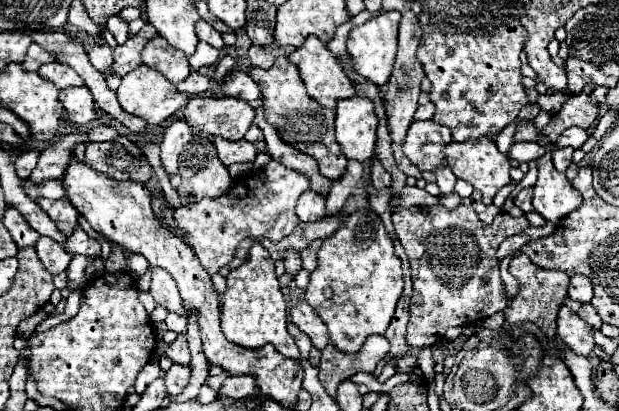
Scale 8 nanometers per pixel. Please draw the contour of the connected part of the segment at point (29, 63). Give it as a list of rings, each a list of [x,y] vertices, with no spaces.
[[[32,44],[30,50],[26,52],[24,62],[22,62],[22,70],[26,70],[26,72],[36,72],[38,66],[42,66],[44,62],[52,62],[52,60],[54,60],[52,54],[48,54],[46,50],[42,50],[38,44]]]

